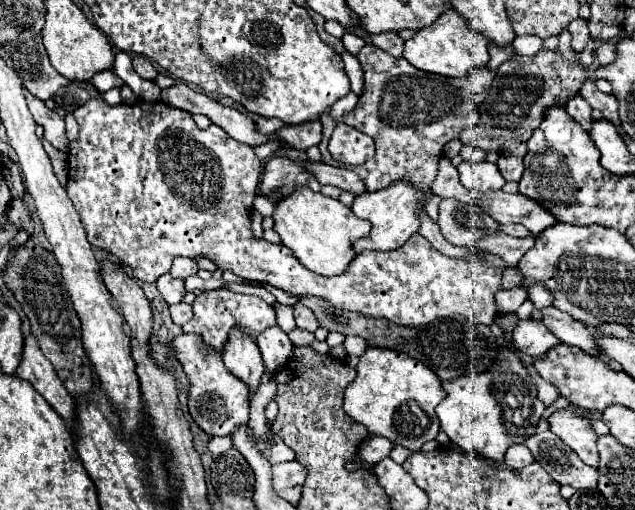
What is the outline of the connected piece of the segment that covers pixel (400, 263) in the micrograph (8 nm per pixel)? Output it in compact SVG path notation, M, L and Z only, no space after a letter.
M97 97L77 107L73 115L79 123L79 137L69 145L67 195L81 217L89 243L107 249L129 265L133 277L139 281L157 281L163 273L169 273L171 261L179 255L191 259L205 255L213 259L221 271L229 269L239 277L269 283L293 295L315 295L329 301L333 307L369 317L385 317L397 325L419 327L439 317L449 317L451 313L475 317L479 323L489 325L497 315L495 293L501 285L501 271L475 257L445 257L421 235L413 235L403 247L393 251L359 253L347 271L337 277L319 277L305 269L289 247L255 237L251 231L251 211L263 165L249 145L233 141L219 125L203 131L195 125L191 113L173 109L173 105L165 105L163 101L109 105L103 97Z

